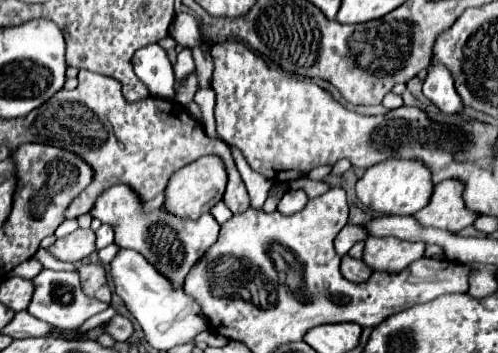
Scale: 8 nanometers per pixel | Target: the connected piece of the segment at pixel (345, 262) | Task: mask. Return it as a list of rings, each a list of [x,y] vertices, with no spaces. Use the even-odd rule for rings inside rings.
[[[343,255],[343,259],[341,259],[341,273],[343,273],[345,279],[349,279],[353,283],[355,281],[361,283],[361,281],[367,281],[373,271],[361,259],[353,259],[351,255]]]

